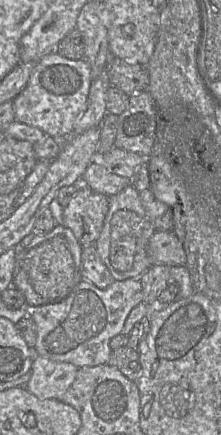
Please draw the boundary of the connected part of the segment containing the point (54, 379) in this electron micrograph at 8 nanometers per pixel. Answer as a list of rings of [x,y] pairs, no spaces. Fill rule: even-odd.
[[[36,354],[25,388],[41,400],[61,401],[74,382],[78,369],[71,363],[53,361]]]

